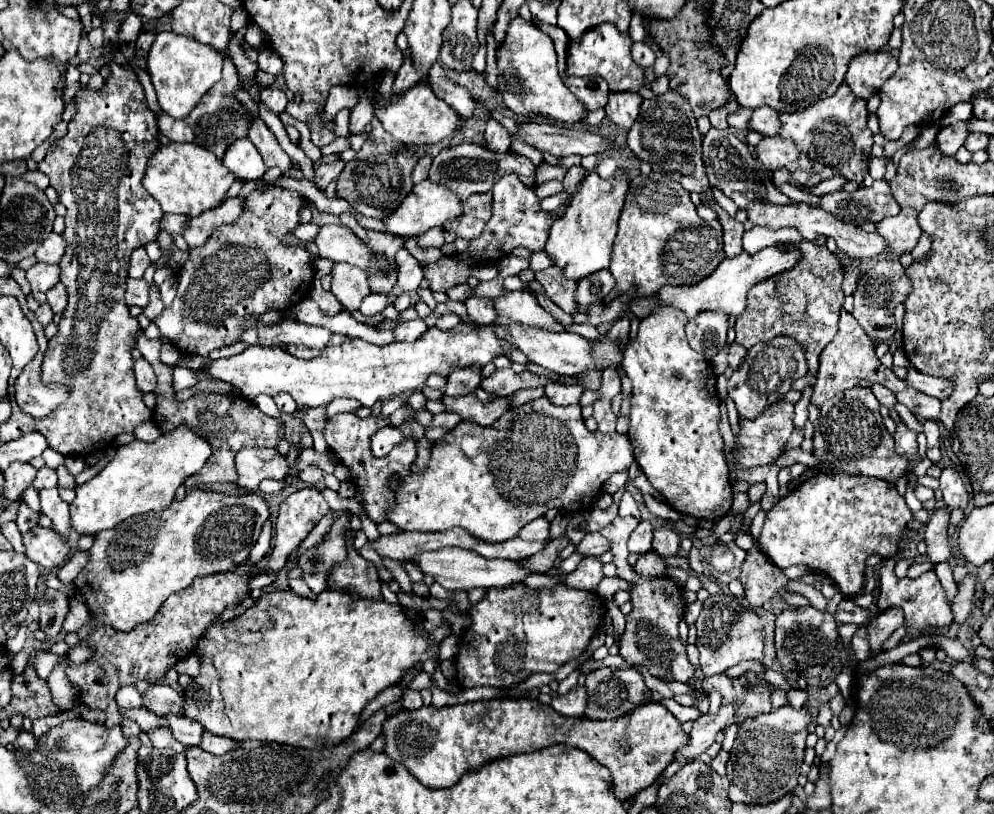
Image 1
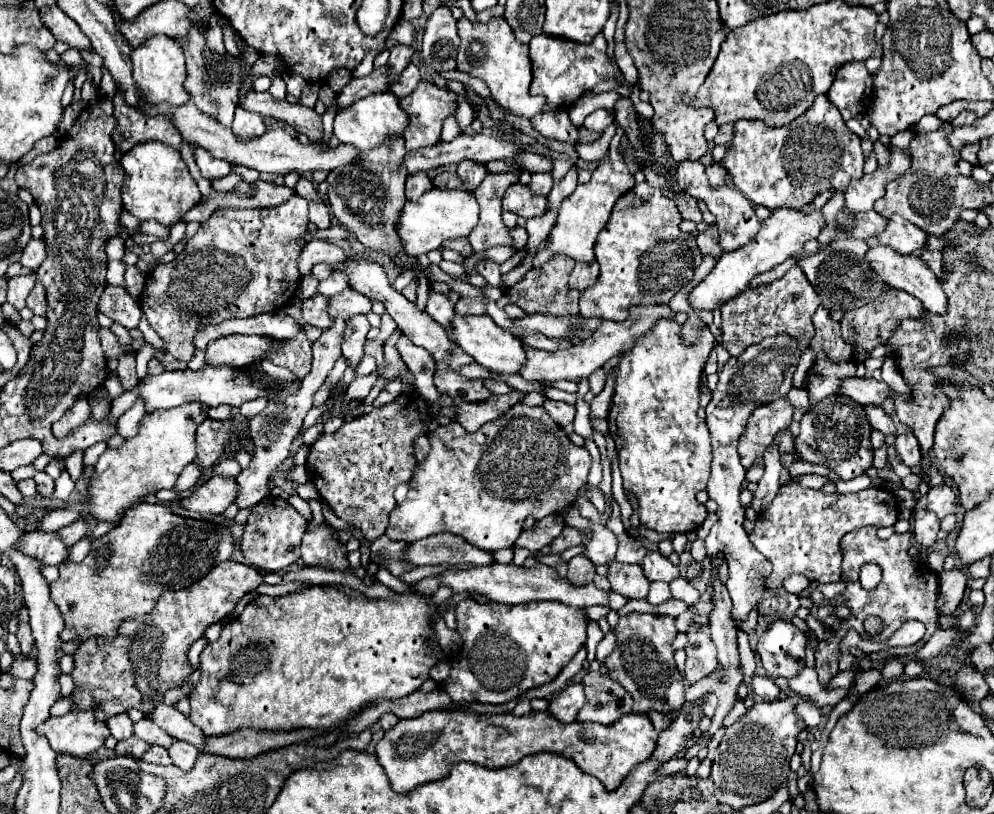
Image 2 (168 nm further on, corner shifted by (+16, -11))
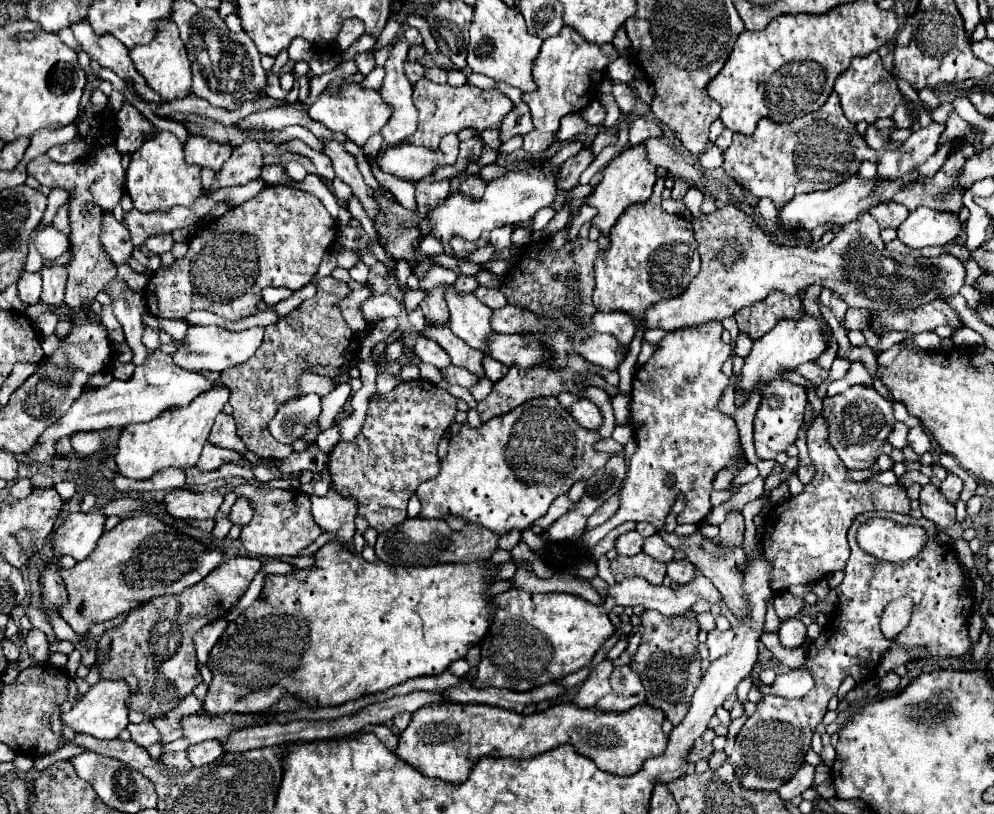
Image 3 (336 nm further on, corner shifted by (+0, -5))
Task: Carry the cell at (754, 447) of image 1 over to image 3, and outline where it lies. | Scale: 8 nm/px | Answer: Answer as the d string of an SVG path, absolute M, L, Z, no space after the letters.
M776 380L768 390L762 394L762 402L758 406L756 418L754 418L754 446L756 454L762 460L774 460L780 452L784 452L790 444L796 442L798 430L802 426L802 416L804 416L804 406L806 406L806 388L796 386L788 380Z

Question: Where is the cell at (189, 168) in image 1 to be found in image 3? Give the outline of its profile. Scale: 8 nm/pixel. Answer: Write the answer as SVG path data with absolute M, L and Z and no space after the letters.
M156 132L146 138L140 150L130 156L126 172L126 192L130 194L134 208L140 212L170 210L172 206L190 206L200 196L200 166L184 162L184 150L178 138L170 132Z

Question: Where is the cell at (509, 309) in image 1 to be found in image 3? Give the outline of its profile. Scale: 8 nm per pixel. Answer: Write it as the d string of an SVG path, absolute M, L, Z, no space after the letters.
M594 334L592 338L574 344L574 348L584 354L584 358L606 370L616 370L628 354L628 348L620 346L618 340L610 334Z

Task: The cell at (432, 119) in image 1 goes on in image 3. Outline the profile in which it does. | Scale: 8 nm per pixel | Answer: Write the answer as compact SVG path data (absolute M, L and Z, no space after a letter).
M350 84L350 86L344 86L344 88L336 88L336 90L332 90L332 94L330 94L330 88L328 88L308 108L308 116L312 120L324 124L332 132L346 134L358 146L364 146L364 142L374 132L380 132L382 126L388 122L390 114L392 114L392 108L382 102L382 98L380 98L380 94L376 90L366 90L366 88L358 86L358 84Z

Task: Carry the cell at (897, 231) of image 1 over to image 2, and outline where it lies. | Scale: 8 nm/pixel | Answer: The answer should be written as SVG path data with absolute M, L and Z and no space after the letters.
M894 214L888 220L886 230L878 236L878 242L884 244L884 246L894 248L900 254L912 254L912 252L916 252L924 246L926 238L928 236L918 226L914 226L912 222L900 218L898 214Z

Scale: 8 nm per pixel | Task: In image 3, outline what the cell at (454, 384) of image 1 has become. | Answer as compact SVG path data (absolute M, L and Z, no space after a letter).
M486 356L486 358L482 360L482 366L484 366L484 370L486 370L486 376L488 376L492 382L498 382L498 380L504 378L506 372L508 372L508 366L500 364L498 360L494 360L494 358L490 358L490 356Z

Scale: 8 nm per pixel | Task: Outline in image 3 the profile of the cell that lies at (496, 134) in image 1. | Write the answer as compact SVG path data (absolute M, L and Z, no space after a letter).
M468 176L462 184L460 184L460 194L472 194L472 198L482 198L484 194L484 188L486 188L486 182L478 176Z

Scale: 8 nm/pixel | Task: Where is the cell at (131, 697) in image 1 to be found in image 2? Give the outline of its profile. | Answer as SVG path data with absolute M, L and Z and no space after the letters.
M116 714L116 716L110 716L106 720L108 728L110 728L110 734L116 738L116 740L126 740L132 736L132 720L128 718L128 714Z

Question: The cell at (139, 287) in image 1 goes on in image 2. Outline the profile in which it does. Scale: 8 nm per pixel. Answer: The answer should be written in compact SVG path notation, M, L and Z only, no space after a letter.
M106 286L104 294L100 296L98 310L126 328L136 328L140 322L140 308L126 292L126 288L120 286Z

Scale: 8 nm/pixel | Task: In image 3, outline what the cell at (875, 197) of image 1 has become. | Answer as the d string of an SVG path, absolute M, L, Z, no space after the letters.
M888 202L888 204L878 204L876 206L876 222L880 224L880 228L898 228L908 216L908 208L900 206L896 202Z

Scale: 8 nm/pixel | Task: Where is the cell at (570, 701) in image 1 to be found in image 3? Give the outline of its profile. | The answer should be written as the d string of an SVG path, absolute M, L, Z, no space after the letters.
M602 660L592 668L590 676L582 682L580 690L574 696L574 704L580 708L594 708L596 702L610 692L610 674L614 666L612 660Z

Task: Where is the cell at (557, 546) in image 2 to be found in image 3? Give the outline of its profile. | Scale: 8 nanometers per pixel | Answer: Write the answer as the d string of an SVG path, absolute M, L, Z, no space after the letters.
M614 494L612 498L608 498L608 500L588 518L588 526L586 526L586 528L596 528L596 526L604 524L606 520L610 520L610 518L616 514L618 506L620 506L620 494Z

